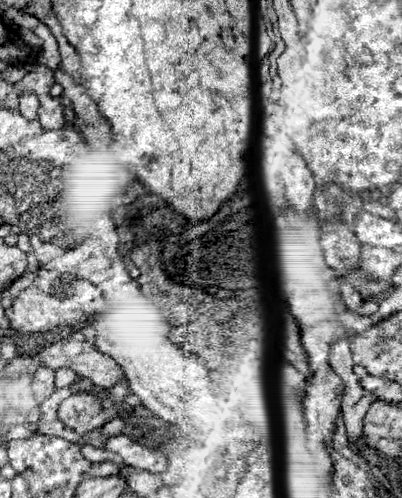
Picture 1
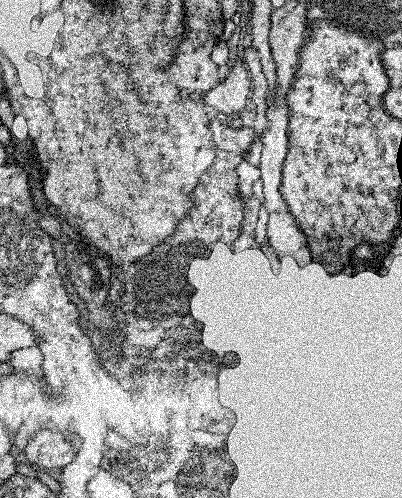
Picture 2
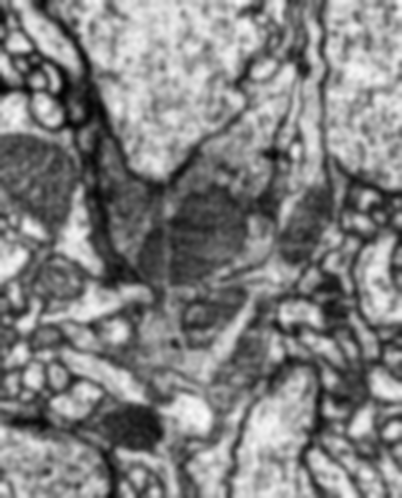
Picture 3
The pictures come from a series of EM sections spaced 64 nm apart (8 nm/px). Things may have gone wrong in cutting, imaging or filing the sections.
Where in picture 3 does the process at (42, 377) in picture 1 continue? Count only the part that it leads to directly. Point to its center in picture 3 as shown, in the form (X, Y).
(34, 377)

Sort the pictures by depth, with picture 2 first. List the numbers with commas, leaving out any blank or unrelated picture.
2, 1, 3

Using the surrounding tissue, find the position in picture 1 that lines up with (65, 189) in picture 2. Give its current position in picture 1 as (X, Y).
(131, 150)

